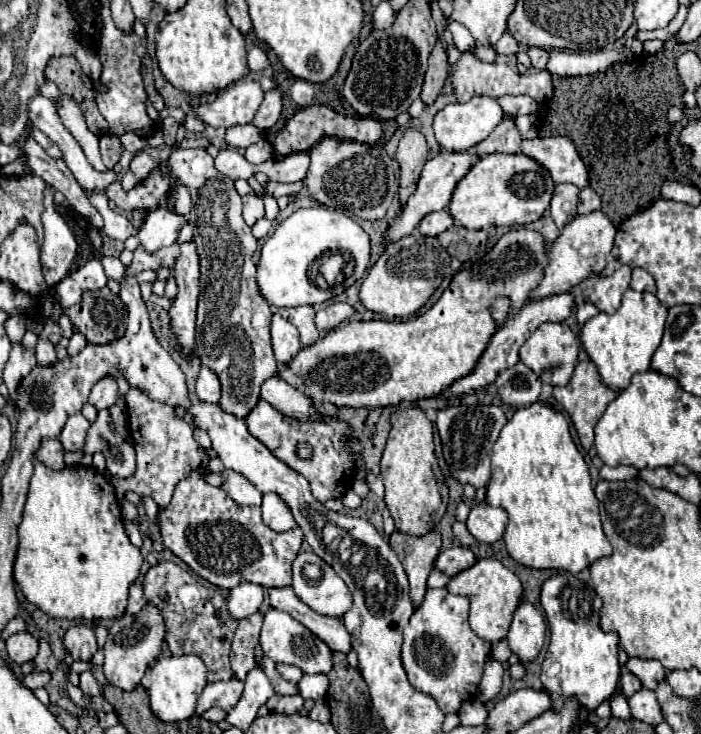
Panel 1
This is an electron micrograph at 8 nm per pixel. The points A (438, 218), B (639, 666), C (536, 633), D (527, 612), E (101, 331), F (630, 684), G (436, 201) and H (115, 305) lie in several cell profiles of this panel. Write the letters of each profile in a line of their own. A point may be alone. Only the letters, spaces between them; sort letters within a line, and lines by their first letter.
A
B
C D
E H
F
G

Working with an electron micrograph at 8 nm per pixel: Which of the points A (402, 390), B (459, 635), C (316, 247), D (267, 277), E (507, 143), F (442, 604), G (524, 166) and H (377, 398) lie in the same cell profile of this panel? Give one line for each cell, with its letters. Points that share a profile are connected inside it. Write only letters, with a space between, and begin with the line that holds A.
A H
B F
C D
E
G

